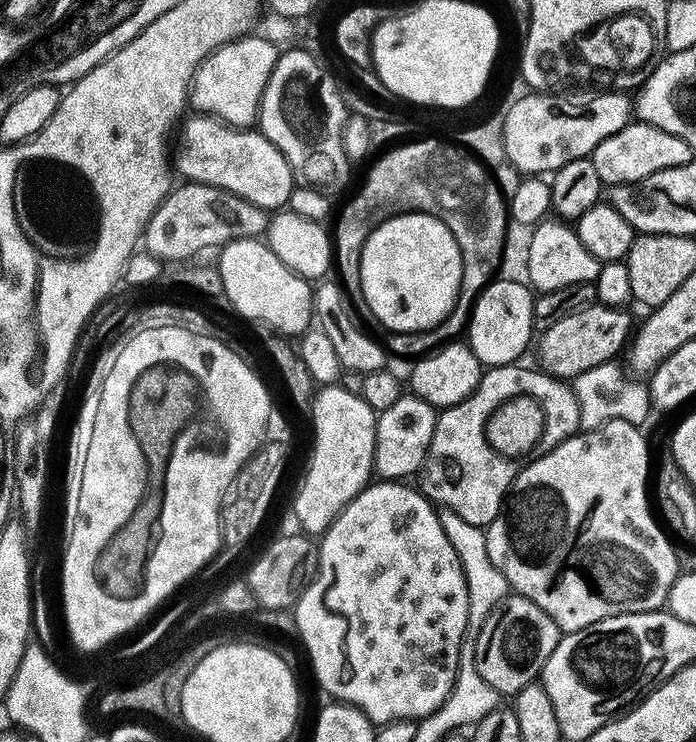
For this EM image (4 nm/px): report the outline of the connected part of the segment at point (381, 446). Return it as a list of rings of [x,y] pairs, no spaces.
[[[401,394],[398,402],[394,402],[394,406],[378,413],[376,417],[376,449],[372,459],[372,470],[381,481],[404,482],[409,479],[407,476],[415,477],[419,473],[420,469],[424,467],[424,459],[430,450],[430,438],[434,438],[437,415],[437,409],[433,408],[431,404],[411,394]]]

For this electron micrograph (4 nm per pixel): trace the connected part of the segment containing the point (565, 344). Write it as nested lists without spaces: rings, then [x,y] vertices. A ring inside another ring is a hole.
[[[597,302],[586,310],[570,314],[570,318],[562,318],[562,322],[554,322],[554,326],[539,333],[539,367],[549,377],[568,382],[586,370],[592,370],[608,361],[615,361],[619,357],[620,347],[622,352],[633,331],[632,320],[626,313],[624,308],[607,308],[605,304]]]

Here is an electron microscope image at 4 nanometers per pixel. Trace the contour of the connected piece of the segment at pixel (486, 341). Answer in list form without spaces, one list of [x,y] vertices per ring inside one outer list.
[[[499,278],[492,281],[485,288],[484,292],[476,299],[476,305],[470,309],[472,321],[468,324],[468,337],[466,343],[472,352],[481,362],[481,365],[500,367],[503,364],[515,364],[521,358],[520,355],[528,348],[528,343],[533,343],[534,329],[532,326],[532,301],[534,292],[528,284],[519,284],[518,282],[506,282]]]

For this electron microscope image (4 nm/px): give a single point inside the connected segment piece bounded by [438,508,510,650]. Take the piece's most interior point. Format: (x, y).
(486, 584)

